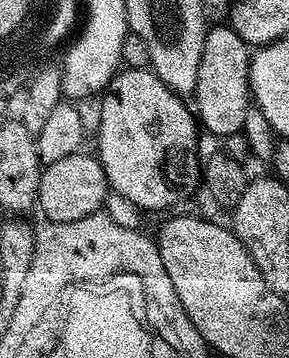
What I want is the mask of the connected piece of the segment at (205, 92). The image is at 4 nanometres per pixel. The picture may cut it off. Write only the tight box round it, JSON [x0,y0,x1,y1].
[194,24,254,140]

